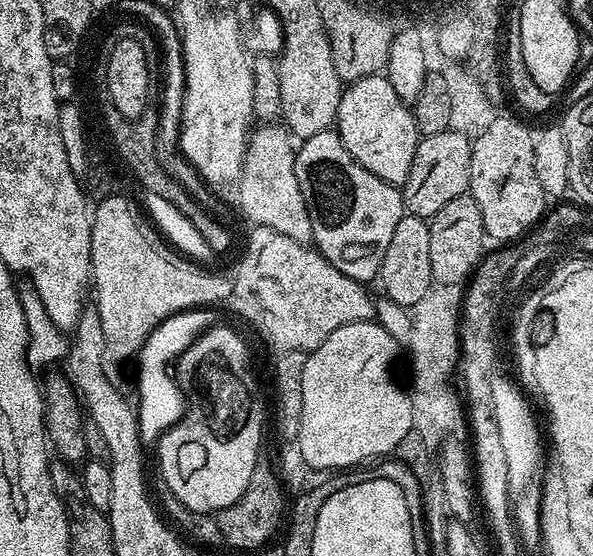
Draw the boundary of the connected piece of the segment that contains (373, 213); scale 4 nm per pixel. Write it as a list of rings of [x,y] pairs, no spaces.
[[[319,132],[295,149],[296,174],[309,210],[315,247],[342,274],[361,282],[375,281],[394,226],[406,215],[401,189],[370,174],[342,146],[340,133]]]

